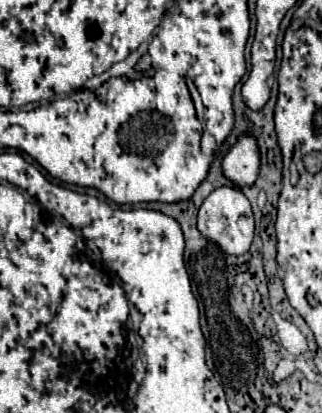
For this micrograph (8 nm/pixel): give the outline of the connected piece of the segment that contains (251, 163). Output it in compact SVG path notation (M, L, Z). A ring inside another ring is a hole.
M252 131L242 133L222 159L222 173L236 187L252 187L260 175L260 149Z

